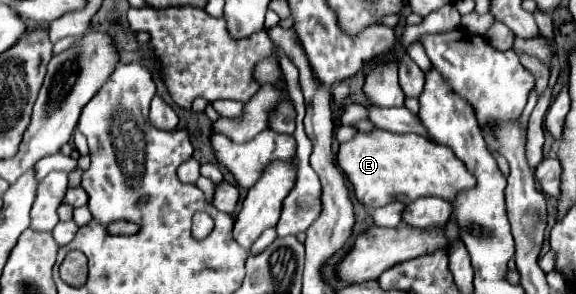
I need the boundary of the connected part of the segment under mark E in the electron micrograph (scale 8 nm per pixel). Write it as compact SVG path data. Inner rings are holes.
M374 130L370 134L358 132L350 142L340 144L338 166L342 168L342 172L350 180L356 198L366 208L372 208L372 210L380 208L380 206L386 206L390 202L410 204L410 202L414 202L418 198L424 198L424 196L438 196L442 200L454 202L456 196L462 190L468 190L468 188L476 186L476 178L450 152L450 148L446 148L442 144L436 144L436 142L432 142L428 138L422 138L418 134L392 134L392 132L386 132L386 130Z

